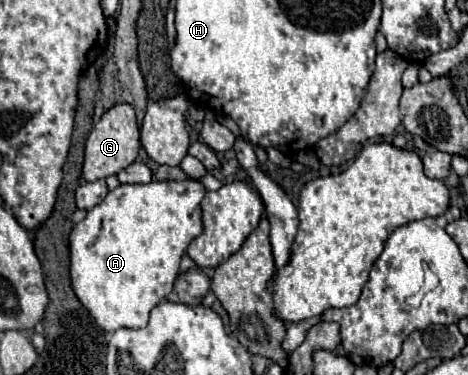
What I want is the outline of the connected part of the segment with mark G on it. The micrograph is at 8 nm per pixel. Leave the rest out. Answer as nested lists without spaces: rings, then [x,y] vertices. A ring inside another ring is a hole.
[[[118,103],[104,113],[104,117],[94,125],[92,133],[88,135],[82,175],[86,181],[98,181],[116,175],[120,169],[134,163],[138,151],[140,151],[140,129],[134,115],[134,107],[128,103]]]

